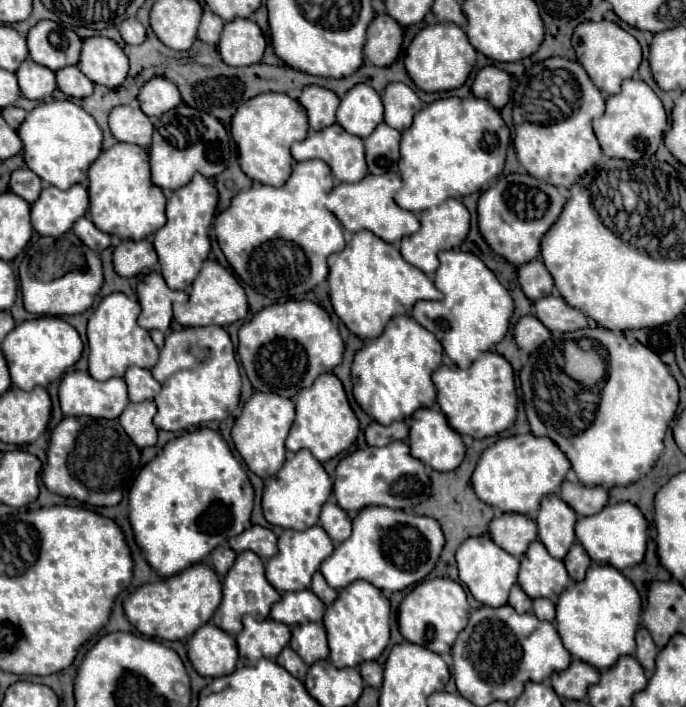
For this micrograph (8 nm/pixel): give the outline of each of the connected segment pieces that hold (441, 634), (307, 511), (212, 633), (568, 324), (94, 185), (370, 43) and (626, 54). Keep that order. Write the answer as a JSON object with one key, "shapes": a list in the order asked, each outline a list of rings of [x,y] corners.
{"shapes":[[[[436,577],[418,583],[400,603],[398,625],[404,639],[410,643],[418,643],[430,651],[438,651],[440,655],[452,649],[458,633],[466,627],[466,621],[468,621],[466,591],[460,583],[448,577]]],[[[306,449],[294,455],[288,455],[282,469],[274,477],[268,477],[264,485],[266,489],[262,495],[262,509],[264,509],[266,521],[270,525],[278,525],[284,529],[296,529],[296,531],[304,531],[306,527],[312,527],[318,523],[320,509],[332,493],[332,481],[328,473],[324,471],[322,463],[314,459],[314,455]]],[[[206,623],[188,639],[188,659],[202,677],[230,675],[238,661],[236,639],[214,623]]],[[[546,295],[538,301],[534,301],[534,315],[550,329],[550,331],[578,331],[588,327],[588,317],[576,309],[570,307],[562,297],[558,295]]],[[[116,143],[110,149],[102,151],[98,159],[88,169],[88,193],[90,193],[90,219],[100,231],[108,235],[116,235],[120,239],[146,239],[158,231],[166,223],[166,197],[158,185],[152,183],[150,177],[150,161],[148,151],[134,143]]],[[[378,13],[368,27],[364,53],[378,67],[392,65],[400,53],[402,39],[404,39],[402,25],[388,13]]],[[[612,21],[580,23],[572,35],[572,47],[578,55],[578,63],[582,63],[582,67],[594,81],[594,85],[608,95],[614,95],[620,91],[620,83],[624,79],[630,79],[636,73],[642,59],[640,43],[636,41],[636,37],[632,37],[628,31],[624,31],[620,25]]]]}

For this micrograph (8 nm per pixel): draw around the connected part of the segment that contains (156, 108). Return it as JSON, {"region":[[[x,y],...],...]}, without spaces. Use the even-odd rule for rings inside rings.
{"region":[[[152,77],[150,81],[146,81],[138,93],[138,101],[140,109],[148,117],[158,117],[182,103],[178,87],[166,77]]]}

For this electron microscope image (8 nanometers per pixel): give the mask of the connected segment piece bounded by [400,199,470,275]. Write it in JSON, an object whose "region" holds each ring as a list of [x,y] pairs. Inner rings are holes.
{"region":[[[446,199],[442,205],[422,211],[420,225],[422,227],[416,233],[412,233],[412,235],[402,239],[400,253],[410,265],[418,267],[426,275],[432,275],[436,271],[438,263],[440,263],[438,261],[438,251],[454,249],[466,239],[468,229],[470,229],[470,213],[468,213],[468,209],[464,207],[464,203],[460,199]]]}

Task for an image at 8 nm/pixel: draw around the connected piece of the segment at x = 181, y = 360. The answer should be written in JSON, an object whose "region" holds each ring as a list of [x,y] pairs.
{"region":[[[220,325],[184,327],[166,335],[160,361],[154,365],[152,375],[162,385],[162,391],[154,397],[158,407],[154,425],[158,429],[180,431],[192,425],[226,419],[238,409],[242,387],[240,367],[234,357],[232,339]]]}

